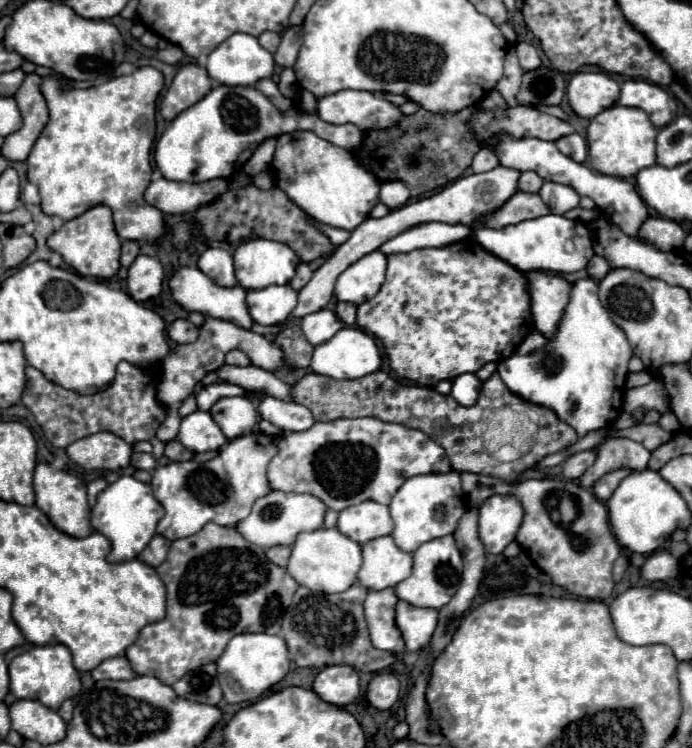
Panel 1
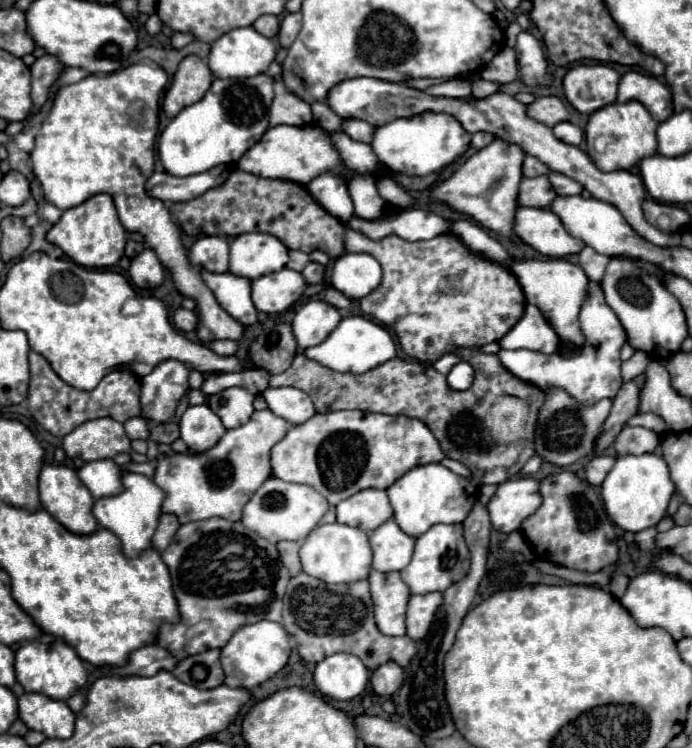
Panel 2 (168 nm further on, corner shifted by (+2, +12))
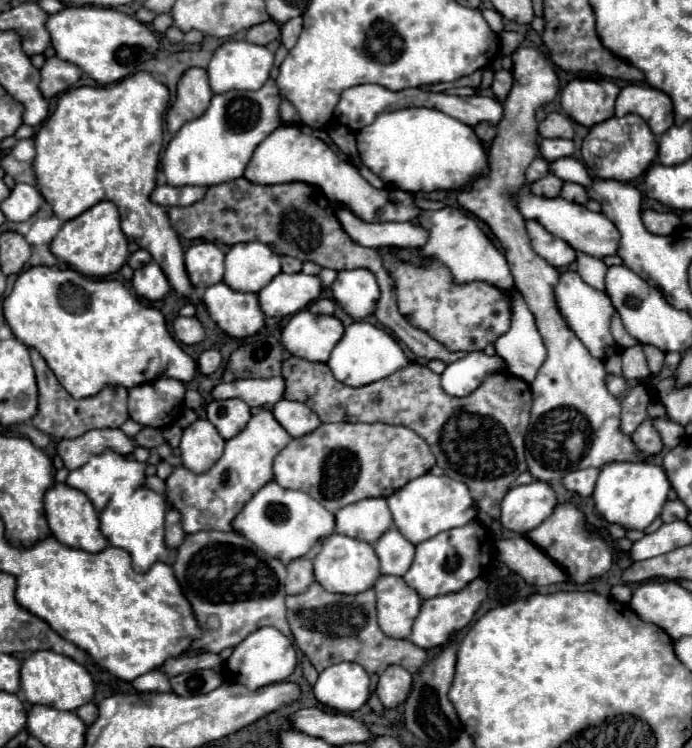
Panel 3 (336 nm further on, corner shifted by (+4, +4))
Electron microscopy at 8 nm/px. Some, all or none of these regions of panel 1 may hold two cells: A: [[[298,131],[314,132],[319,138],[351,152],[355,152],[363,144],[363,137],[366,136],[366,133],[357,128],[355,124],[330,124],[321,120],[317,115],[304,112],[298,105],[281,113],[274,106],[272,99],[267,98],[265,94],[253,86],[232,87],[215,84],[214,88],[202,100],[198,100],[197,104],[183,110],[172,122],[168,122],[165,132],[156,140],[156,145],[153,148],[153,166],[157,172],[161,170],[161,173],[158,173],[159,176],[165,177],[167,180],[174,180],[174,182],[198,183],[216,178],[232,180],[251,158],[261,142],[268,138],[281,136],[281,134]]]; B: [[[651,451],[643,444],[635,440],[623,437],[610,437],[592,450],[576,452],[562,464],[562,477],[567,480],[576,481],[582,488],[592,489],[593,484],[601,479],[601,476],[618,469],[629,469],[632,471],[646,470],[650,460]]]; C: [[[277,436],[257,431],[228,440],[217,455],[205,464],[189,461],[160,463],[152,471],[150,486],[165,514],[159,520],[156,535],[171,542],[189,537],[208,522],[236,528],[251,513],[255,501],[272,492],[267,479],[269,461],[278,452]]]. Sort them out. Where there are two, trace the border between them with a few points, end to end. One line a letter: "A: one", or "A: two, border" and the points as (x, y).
A: one
B: two, border (598, 447), (593, 463), (576, 481)
C: one

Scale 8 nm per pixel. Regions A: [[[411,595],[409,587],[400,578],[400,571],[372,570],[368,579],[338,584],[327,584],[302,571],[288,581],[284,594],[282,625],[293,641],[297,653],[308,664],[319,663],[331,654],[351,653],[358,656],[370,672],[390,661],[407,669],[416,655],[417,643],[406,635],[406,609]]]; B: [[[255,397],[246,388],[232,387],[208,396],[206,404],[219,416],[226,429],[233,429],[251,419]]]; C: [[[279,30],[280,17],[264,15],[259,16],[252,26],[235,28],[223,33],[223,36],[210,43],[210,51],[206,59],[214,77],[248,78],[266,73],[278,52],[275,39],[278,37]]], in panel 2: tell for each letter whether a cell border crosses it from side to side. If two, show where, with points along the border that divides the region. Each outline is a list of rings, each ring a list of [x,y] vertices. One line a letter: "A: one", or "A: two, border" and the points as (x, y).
A: two, border (368, 579), (376, 627), (385, 635), (405, 635)
B: one
C: two, border (252, 25), (261, 34), (274, 40)

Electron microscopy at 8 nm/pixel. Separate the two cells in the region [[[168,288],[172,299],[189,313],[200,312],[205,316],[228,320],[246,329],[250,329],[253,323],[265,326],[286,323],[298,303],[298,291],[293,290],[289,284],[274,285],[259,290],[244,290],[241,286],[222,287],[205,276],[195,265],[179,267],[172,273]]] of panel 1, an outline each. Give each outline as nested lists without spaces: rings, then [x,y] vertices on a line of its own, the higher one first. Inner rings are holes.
[[[195,265],[179,267],[172,273],[168,288],[170,289],[169,294],[172,299],[189,313],[200,312],[200,314],[205,316],[228,320],[228,322],[241,328],[250,329],[253,326],[254,320],[249,315],[249,309],[246,304],[248,290],[244,290],[241,286],[222,287],[217,285]]]
[[[289,284],[248,290],[246,304],[254,323],[272,326],[286,323],[298,303],[298,291]]]

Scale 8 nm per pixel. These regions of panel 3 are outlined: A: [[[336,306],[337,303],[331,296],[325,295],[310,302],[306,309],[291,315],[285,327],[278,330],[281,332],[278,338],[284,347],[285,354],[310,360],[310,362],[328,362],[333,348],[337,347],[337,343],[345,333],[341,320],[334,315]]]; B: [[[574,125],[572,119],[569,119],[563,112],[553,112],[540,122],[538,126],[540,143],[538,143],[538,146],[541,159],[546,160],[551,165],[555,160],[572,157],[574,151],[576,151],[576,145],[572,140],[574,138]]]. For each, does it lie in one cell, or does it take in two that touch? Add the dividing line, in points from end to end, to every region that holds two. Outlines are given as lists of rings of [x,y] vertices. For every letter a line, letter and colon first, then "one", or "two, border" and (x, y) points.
A: two, border (306, 309), (313, 313), (333, 315)
B: two, border (540, 139), (555, 137), (571, 139)

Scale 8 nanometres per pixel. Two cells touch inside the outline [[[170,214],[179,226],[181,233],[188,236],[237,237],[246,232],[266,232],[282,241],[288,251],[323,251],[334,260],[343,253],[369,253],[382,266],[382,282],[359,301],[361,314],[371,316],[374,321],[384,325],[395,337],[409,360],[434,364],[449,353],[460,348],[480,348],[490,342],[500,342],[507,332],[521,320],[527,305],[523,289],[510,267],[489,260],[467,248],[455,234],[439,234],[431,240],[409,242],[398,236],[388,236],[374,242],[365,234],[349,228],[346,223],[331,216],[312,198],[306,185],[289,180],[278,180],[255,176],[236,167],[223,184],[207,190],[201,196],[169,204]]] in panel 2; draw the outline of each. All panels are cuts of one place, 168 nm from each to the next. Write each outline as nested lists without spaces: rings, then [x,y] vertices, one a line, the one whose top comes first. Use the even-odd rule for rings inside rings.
[[[236,167],[223,184],[201,196],[169,204],[181,233],[188,236],[237,237],[246,232],[266,232],[282,241],[288,251],[323,251],[334,260],[344,253],[344,223],[331,216],[312,198],[306,185],[289,180],[255,176]]]
[[[344,223],[344,253],[369,253],[379,260],[379,264],[382,266],[382,282],[373,292],[370,292],[359,301],[361,314],[371,316],[374,321],[380,323],[380,325],[384,325],[384,327],[390,330],[397,344],[403,349],[403,352],[409,357],[409,360],[412,361],[432,365],[437,362],[441,356],[456,353],[460,348],[480,348],[490,342],[499,343],[503,339],[503,336],[506,336],[507,332],[509,332],[511,328],[514,328],[515,324],[521,320],[525,312],[527,305],[525,295],[523,294],[523,289],[521,289],[519,281],[516,280],[515,274],[511,272],[510,267],[489,260],[476,254],[476,252],[472,252],[471,249],[467,248],[467,245],[453,233],[439,234],[439,236],[435,236],[435,238],[431,238],[431,240],[415,242],[402,240],[398,238],[398,236],[388,236],[388,238],[374,242],[371,238],[367,238],[365,234],[352,230],[352,228],[349,228],[349,226]]]

